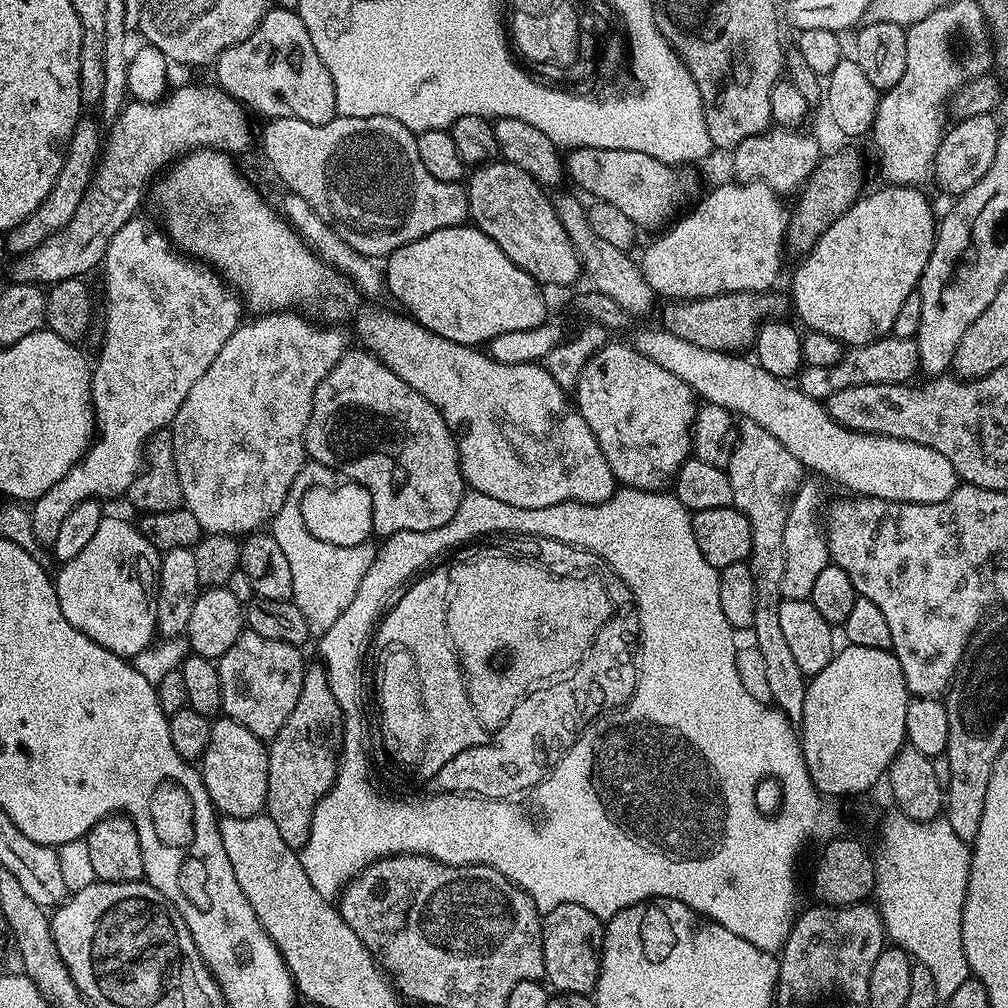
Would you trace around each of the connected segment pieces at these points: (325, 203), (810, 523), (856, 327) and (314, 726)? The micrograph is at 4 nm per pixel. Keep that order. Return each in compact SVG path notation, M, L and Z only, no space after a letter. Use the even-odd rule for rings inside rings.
M278 116L267 121L264 133L258 140L264 143L264 156L272 163L274 171L287 191L298 194L310 202L310 206L354 250L363 256L387 258L391 252L434 234L434 230L455 228L469 219L468 194L463 183L438 182L430 170L426 170L418 154L417 133L411 132L394 118L350 118L335 116L325 124L302 122L298 118Z
M804 482L796 492L792 505L789 508L789 518L785 526L785 566L786 574L782 574L782 597L785 600L806 600L809 599L814 590L814 582L818 578L818 574L822 574L822 570L830 563L828 555L828 538L825 529L816 521L816 515L821 515L822 509L825 507L824 492L816 484Z
M907 184L880 187L884 188L869 196L861 195L820 235L792 276L790 308L793 313L796 311L795 319L801 325L804 323L807 331L830 334L830 338L845 346L869 344L891 333L902 302L917 291L936 241L938 216L932 213L932 204L919 187Z
M309 667L304 673L298 706L286 718L282 730L267 745L268 803L266 814L278 826L286 846L300 849L310 834L312 811L334 786L340 768L340 743L344 740L344 715L330 690L323 667Z

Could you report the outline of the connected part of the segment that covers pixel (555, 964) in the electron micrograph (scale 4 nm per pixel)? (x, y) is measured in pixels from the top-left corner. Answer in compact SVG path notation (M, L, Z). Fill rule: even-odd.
M559 904L542 920L542 954L547 983L557 993L591 993L600 977L600 959L604 953L605 925L586 906Z

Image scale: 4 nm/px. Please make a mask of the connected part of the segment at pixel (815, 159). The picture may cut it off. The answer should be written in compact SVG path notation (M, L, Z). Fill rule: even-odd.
M769 127L768 131L746 138L731 153L732 172L741 184L749 184L760 180L770 185L775 192L787 194L795 193L797 189L808 183L812 172L822 159L820 144L812 136L807 136L804 130L794 128ZM797 187L797 188L796 188ZM796 188L796 189L795 189Z

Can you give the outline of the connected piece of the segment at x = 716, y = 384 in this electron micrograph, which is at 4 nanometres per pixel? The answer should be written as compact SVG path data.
M662 326L642 329L634 339L634 346L650 362L662 366L662 370L670 370L674 378L682 378L701 401L722 406L744 420L753 420L782 442L809 473L821 472L849 488L852 491L849 493L907 504L933 504L950 498L958 486L954 466L938 450L902 438L874 436L871 432L845 428L830 418L821 401L771 376L755 359L748 357L747 360L744 357L747 355L694 346L694 342L686 342Z

